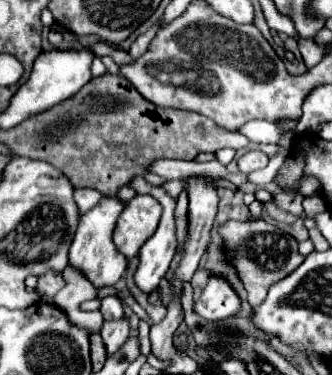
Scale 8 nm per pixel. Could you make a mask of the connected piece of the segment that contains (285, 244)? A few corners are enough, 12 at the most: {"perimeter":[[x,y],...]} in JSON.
{"perimeter":[[266,220],[220,228],[256,308],[294,272],[298,242]]}

